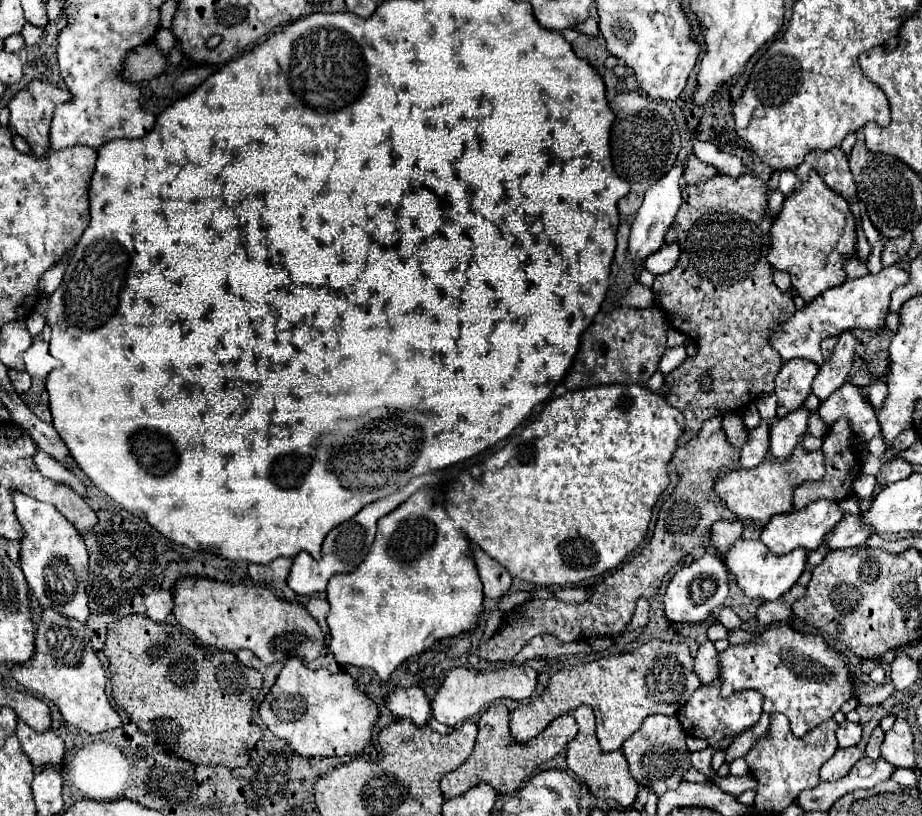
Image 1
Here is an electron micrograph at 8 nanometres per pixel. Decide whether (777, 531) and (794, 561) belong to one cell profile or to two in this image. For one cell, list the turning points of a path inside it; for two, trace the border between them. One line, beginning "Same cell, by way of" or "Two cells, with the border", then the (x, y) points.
Two cells, with the border (760, 540), (776, 555), (783, 555), (800, 547), (806, 548), (808, 552)

